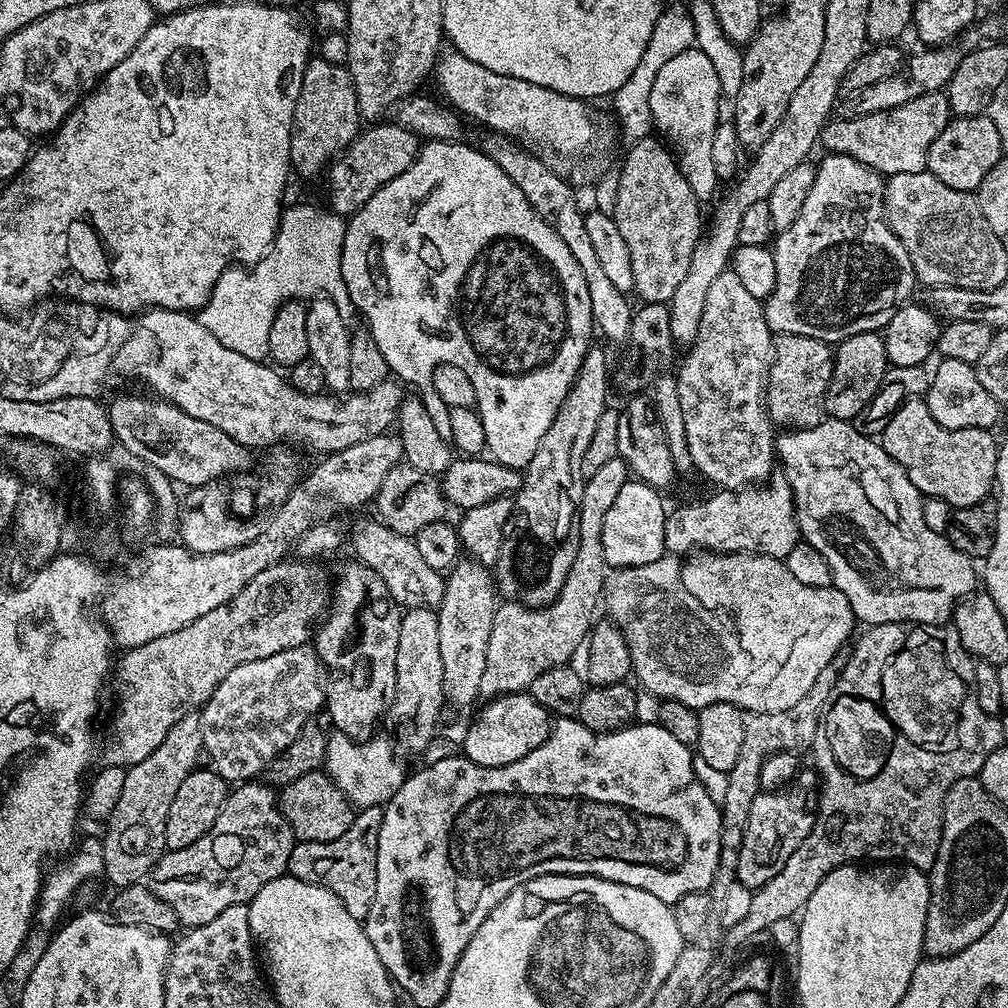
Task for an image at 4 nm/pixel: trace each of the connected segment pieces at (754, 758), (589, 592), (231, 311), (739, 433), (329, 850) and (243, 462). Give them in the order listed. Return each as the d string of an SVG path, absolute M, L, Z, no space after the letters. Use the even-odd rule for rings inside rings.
M843 655L834 657L831 664L826 666L826 670L818 674L818 682L814 682L814 686L810 686L810 690L806 690L806 695L796 705L790 706L790 710L750 712L745 715L742 750L738 754L738 762L734 762L732 769L727 772L726 798L719 801L722 834L720 835L720 865L710 889L713 905L720 905L722 898L726 898L726 890L731 884L737 883L738 854L746 830L746 821L750 818L750 806L754 806L754 798L762 791L760 775L766 758L779 752L804 754L811 749L812 739L816 736L816 727L820 725L820 720L824 716L824 704L845 664Z
M617 458L605 462L594 475L584 481L580 495L576 533L576 553L570 574L566 574L564 589L554 603L546 608L525 608L504 602L494 614L494 626L490 630L490 646L486 646L486 671L482 673L480 696L495 698L505 692L522 692L530 687L538 674L557 668L571 661L576 651L581 651L590 629L596 604L601 603L606 583L606 565L602 554L602 522L606 522L606 510L614 506L618 490L627 484L630 473L627 464Z
M312 204L285 207L280 214L276 237L267 254L257 264L228 268L222 274L222 278L218 278L210 298L204 303L203 308L199 309L198 319L202 326L206 326L206 330L210 330L210 334L214 334L214 338L218 338L218 342L222 342L222 346L226 346L226 350L234 350L251 360L267 361L270 326L274 326L274 318L280 306L304 298L300 296L312 298L317 294L323 294L335 302L338 314L342 314L344 320L352 322L355 321L354 318L357 319L356 307L352 305L348 287L342 278L342 246L348 229L348 220L337 216L331 210L321 208L315 208Z
M726 270L718 274L717 280L710 282L710 294L706 294L706 310L702 310L696 340L687 349L688 357L676 376L690 456L694 458L696 472L717 484L717 489L739 490L756 486L767 481L774 471L774 425L766 407L773 343L774 333L766 322L763 303L742 286L736 272Z
M383 807L361 808L342 838L334 842L302 840L292 847L287 875L330 890L355 920L363 922L370 914L374 890L378 890L378 830L384 817Z
M155 394L143 395L116 396L107 401L106 411L115 443L130 450L144 465L156 467L177 485L197 488L223 481L223 476L240 472L251 462L253 453L234 442L230 434L222 434L218 426L190 418L186 410Z

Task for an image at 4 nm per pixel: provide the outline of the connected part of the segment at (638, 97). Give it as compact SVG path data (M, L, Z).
M665 7L664 13L658 18L654 30L650 34L650 42L646 42L646 50L642 50L642 62L634 66L634 74L618 86L618 90L611 97L610 103L616 107L616 116L624 123L624 136L628 142L637 140L647 140L653 135L654 125L650 114L650 86L654 86L654 78L658 78L658 70L670 62L670 58L675 58L686 49L695 45L694 22L689 18L687 11L683 7Z

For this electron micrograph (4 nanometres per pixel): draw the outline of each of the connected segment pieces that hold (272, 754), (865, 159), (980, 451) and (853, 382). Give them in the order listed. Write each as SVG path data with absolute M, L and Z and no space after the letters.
M311 647L291 648L290 650L282 650L278 654L270 654L270 658L258 658L254 662L246 662L242 666L234 666L234 670L230 670L230 674L226 674L226 678L222 678L222 682L218 682L218 690L214 690L214 694L204 703L203 708L199 709L198 715L202 722L202 742L204 743L204 752L210 761L211 767L218 773L223 780L229 782L248 782L265 771L268 765L272 763L276 757L280 756L288 749L290 742L294 742L294 738L298 738L298 734L313 719L312 716L316 711L325 707L324 690L326 687L326 669L323 662L320 661L319 655Z
M943 91L931 92L894 110L849 120L829 119L820 133L819 143L825 144L829 153L854 158L885 178L894 174L914 174L927 169L930 146L934 146L934 140L942 134L949 119L947 95Z
M917 398L908 400L886 422L886 430L880 433L878 443L906 470L910 482L925 497L933 496L942 502L946 502L949 508L965 508L974 506L974 502L989 499L996 483L996 458L998 455L998 440L992 437L993 433L986 428L963 428L962 430L950 430L938 422L930 414L930 406L927 399Z
M880 332L854 334L840 341L834 348L832 377L824 395L824 412L833 420L851 422L858 410L862 410L862 406L866 406L866 402L878 394L882 378L888 373L889 367L884 338Z

